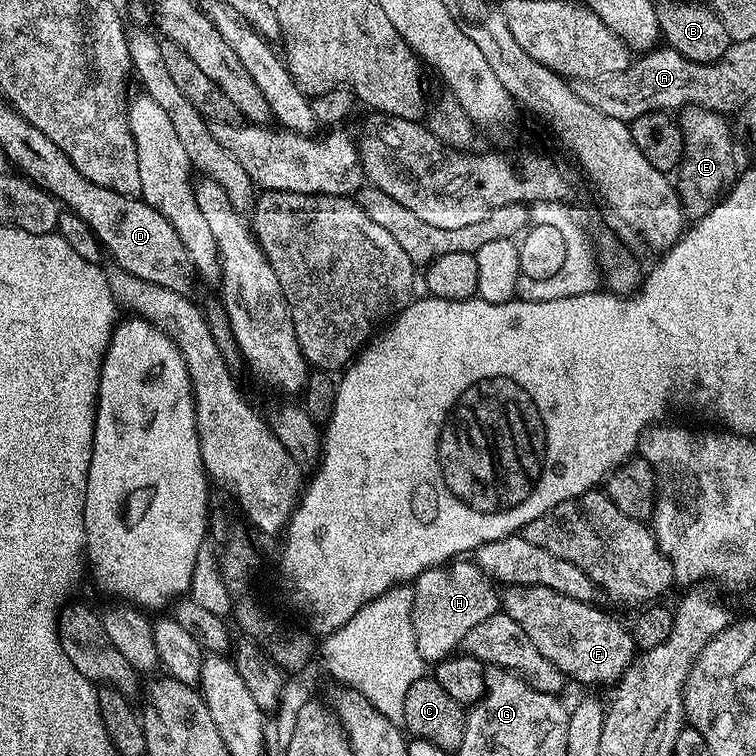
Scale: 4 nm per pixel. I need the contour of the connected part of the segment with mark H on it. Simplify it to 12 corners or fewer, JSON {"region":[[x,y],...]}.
{"region":[[468,558],[411,585],[425,662],[453,655],[498,611],[493,577]]}

